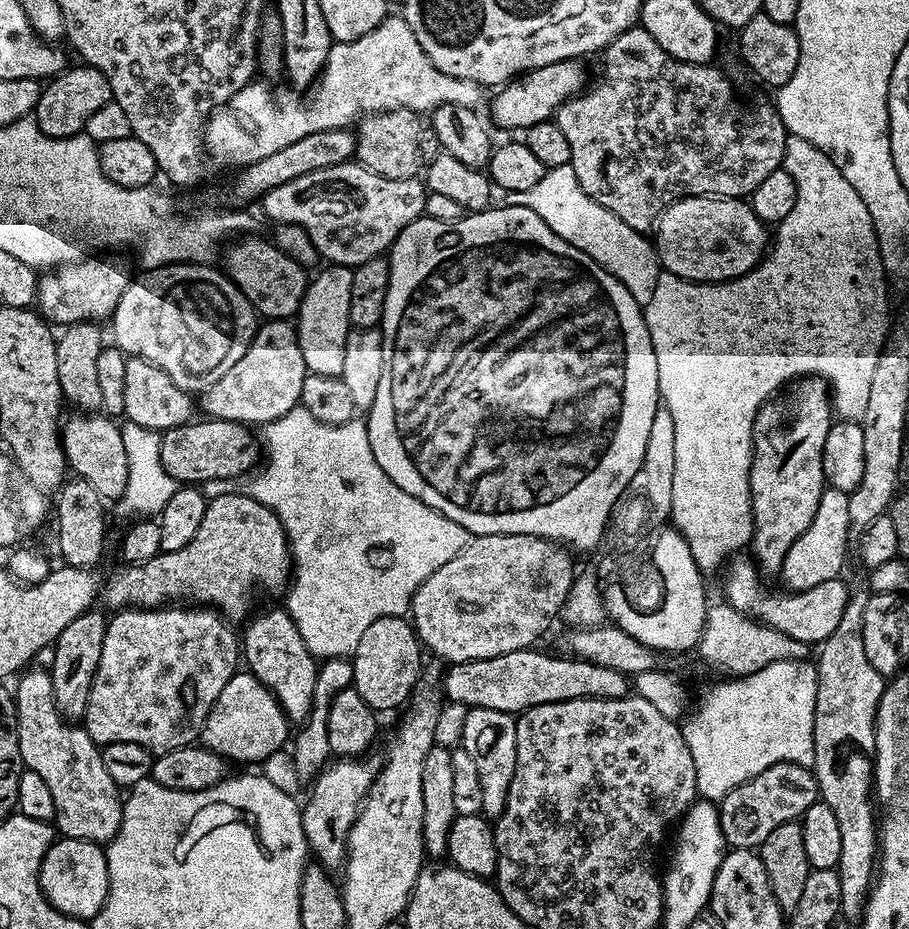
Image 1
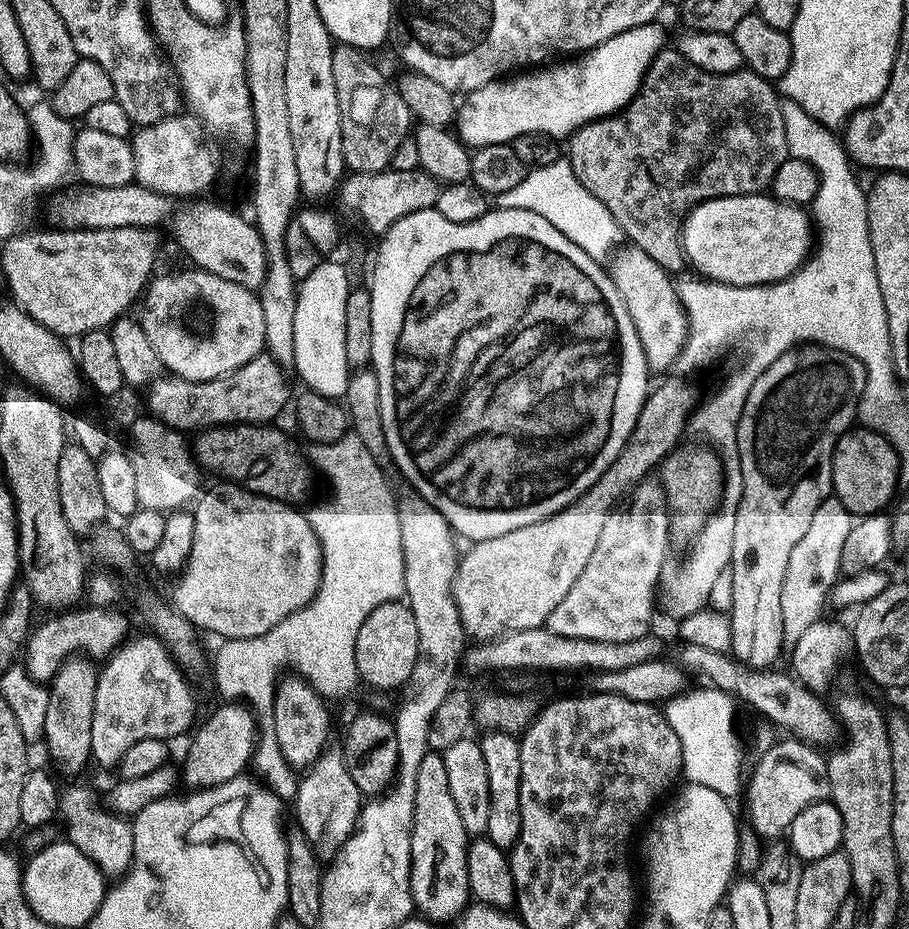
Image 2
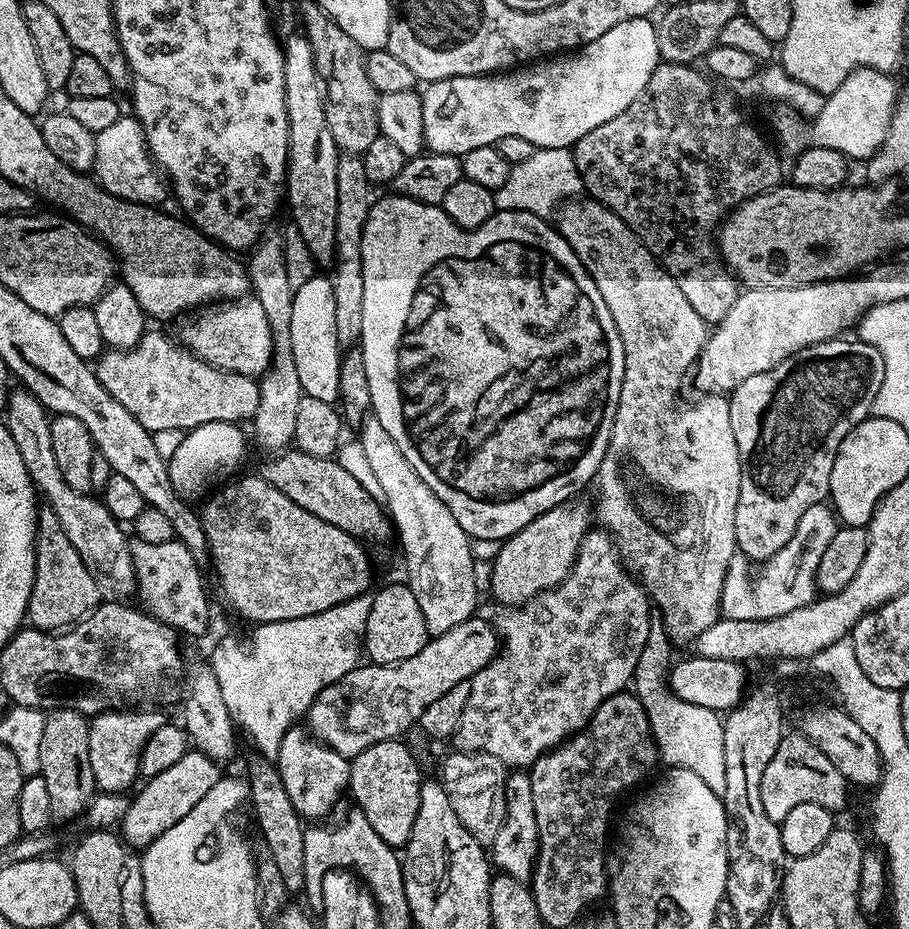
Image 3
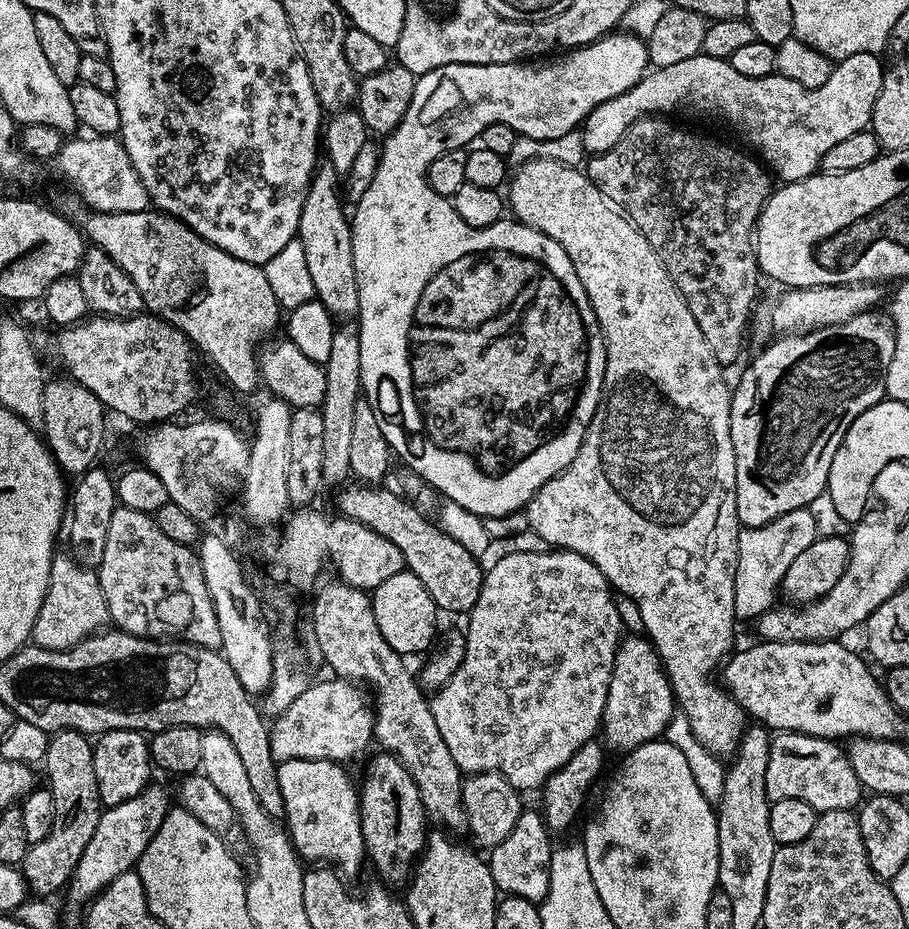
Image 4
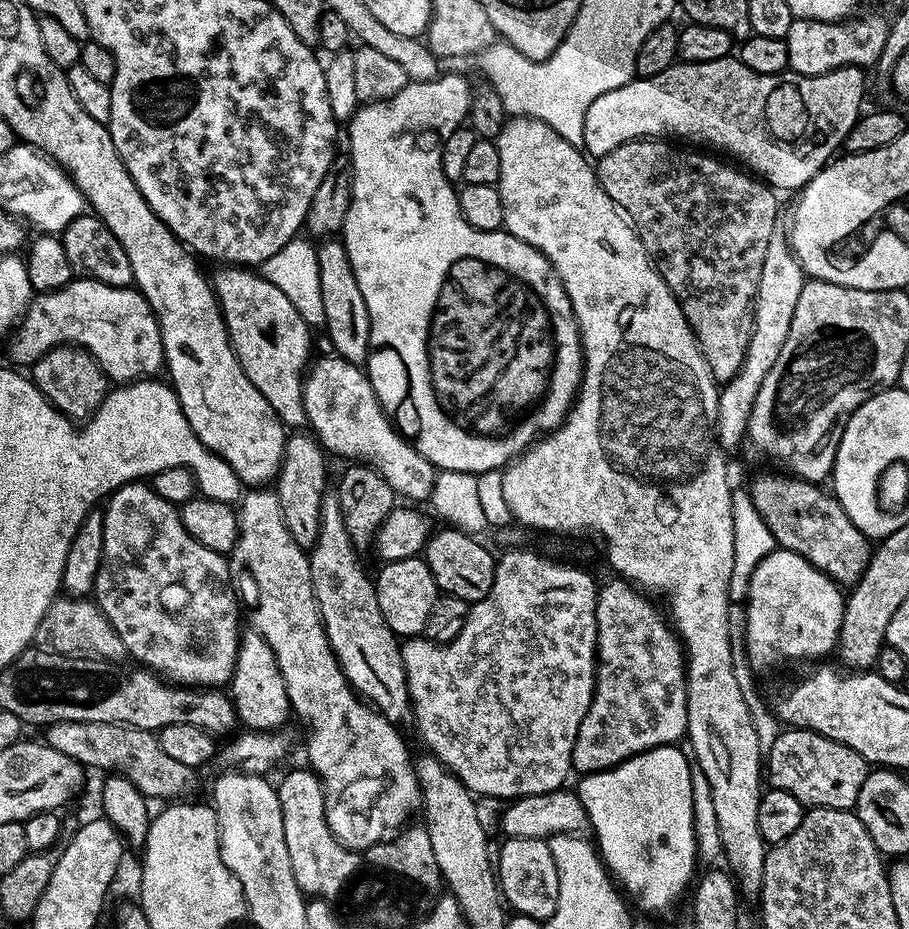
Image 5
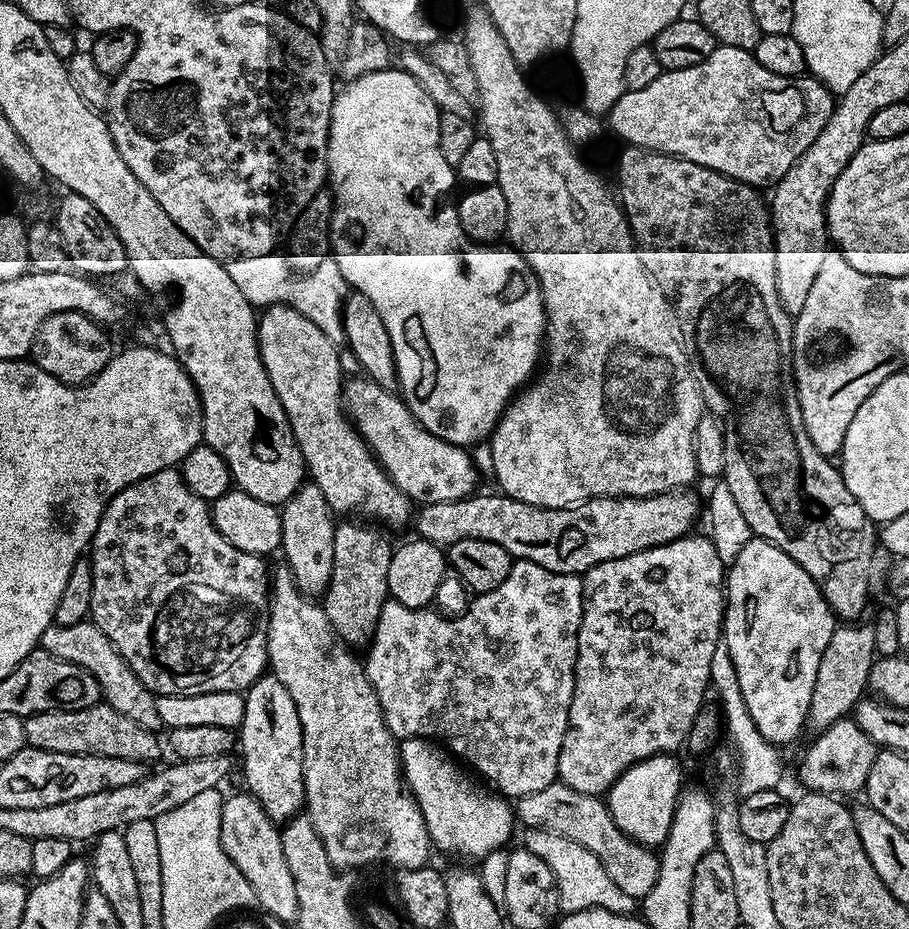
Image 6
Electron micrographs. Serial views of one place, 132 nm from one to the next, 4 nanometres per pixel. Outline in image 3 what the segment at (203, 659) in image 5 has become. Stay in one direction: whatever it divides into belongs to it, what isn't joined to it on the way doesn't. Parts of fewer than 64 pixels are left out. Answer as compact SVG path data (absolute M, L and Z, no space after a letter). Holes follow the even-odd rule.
M175 538L170 542L142 542L133 539L131 546L136 588L140 592L139 603L155 620L170 625L177 633L202 635L208 628L208 592L204 589L201 565L194 562L194 554L190 554L184 543Z

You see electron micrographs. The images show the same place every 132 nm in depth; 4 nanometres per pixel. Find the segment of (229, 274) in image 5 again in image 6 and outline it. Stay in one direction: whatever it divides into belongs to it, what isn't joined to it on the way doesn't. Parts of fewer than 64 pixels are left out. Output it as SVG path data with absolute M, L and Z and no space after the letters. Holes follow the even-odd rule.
M272 304L259 313L258 323L256 325L256 337L258 338L258 346L260 347L262 366L266 366L266 374L270 374L270 386L274 386L274 394L278 394L278 402L282 402L282 410L286 410L286 418L290 422L290 430L298 442L298 450L302 450L302 458L304 459L307 475L310 477L311 483L316 484L318 490L322 490L322 494L332 508L333 513L340 514L340 512L348 512L344 514L355 514L357 517L367 518L369 521L375 522L377 525L383 526L388 530L402 527L407 520L409 523L414 516L413 500L406 494L402 494L402 490L398 490L398 486L394 486L394 482L384 473L384 467L377 462L371 450L368 449L367 442L360 437L360 433L356 431L356 425L348 419L344 411L342 397L344 395L346 375L343 369L340 368L339 356L341 349L338 347L337 341L326 338L326 334L322 334L322 330L318 330L318 326L314 326L314 322L310 322L310 318L303 316L297 308L290 308L286 304Z

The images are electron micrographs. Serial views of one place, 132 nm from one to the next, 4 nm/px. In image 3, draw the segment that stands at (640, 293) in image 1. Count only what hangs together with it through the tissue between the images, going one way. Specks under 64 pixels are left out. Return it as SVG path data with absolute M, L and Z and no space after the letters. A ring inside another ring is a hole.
M537 148L530 158L526 158L526 162L512 165L506 186L495 192L496 206L500 210L528 212L534 218L548 218L569 198L579 197L583 192L584 183L580 181L578 166L569 149Z

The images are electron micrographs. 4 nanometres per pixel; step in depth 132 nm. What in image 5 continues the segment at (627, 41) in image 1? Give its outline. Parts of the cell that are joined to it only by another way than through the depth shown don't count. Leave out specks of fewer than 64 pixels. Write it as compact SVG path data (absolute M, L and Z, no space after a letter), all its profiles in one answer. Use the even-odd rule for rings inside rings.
M664 138L626 142L610 150L610 154L599 157L595 170L602 190L614 198L618 207L636 225L640 240L660 271L660 277L682 306L682 314L686 314L696 341L712 367L713 376L731 377L734 364L728 361L728 356L743 357L748 346L748 335L752 333L752 309L758 294L758 282L762 278L762 262L766 262L766 246L770 246L770 238L778 231L777 193L735 163L725 162L700 150L677 146Z

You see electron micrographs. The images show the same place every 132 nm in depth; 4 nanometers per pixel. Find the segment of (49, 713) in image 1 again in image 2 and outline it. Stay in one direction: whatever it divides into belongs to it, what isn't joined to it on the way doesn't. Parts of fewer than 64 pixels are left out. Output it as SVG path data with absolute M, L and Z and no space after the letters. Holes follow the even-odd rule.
M72 784L66 787L60 794L60 816L68 827L67 843L78 846L94 866L106 878L119 878L128 871L132 865L134 854L134 834L131 823L123 816L117 816L115 812L109 812L107 807L96 797L92 788L84 784Z

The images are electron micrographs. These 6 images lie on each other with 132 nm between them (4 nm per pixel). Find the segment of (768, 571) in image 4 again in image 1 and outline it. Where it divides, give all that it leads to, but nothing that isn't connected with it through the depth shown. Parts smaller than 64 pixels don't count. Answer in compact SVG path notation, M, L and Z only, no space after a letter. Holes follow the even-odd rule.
M834 486L825 487L822 498L818 502L818 514L814 514L814 522L806 526L806 530L790 546L784 559L782 577L791 589L799 590L816 586L827 580L835 580L844 568L844 555L848 552L850 541L850 514L848 513L848 493Z

